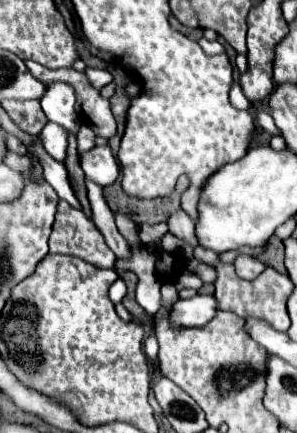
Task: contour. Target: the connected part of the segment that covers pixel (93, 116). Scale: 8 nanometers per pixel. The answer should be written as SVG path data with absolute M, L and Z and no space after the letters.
M26 62L28 70L42 82L52 82L52 80L64 80L68 84L74 86L76 90L76 100L78 106L82 106L84 116L94 124L94 134L102 136L102 138L112 138L116 134L116 120L110 112L110 102L106 98L100 96L100 92L96 88L90 86L88 78L74 70L74 68L58 68L58 70L50 70L44 68L36 62Z

